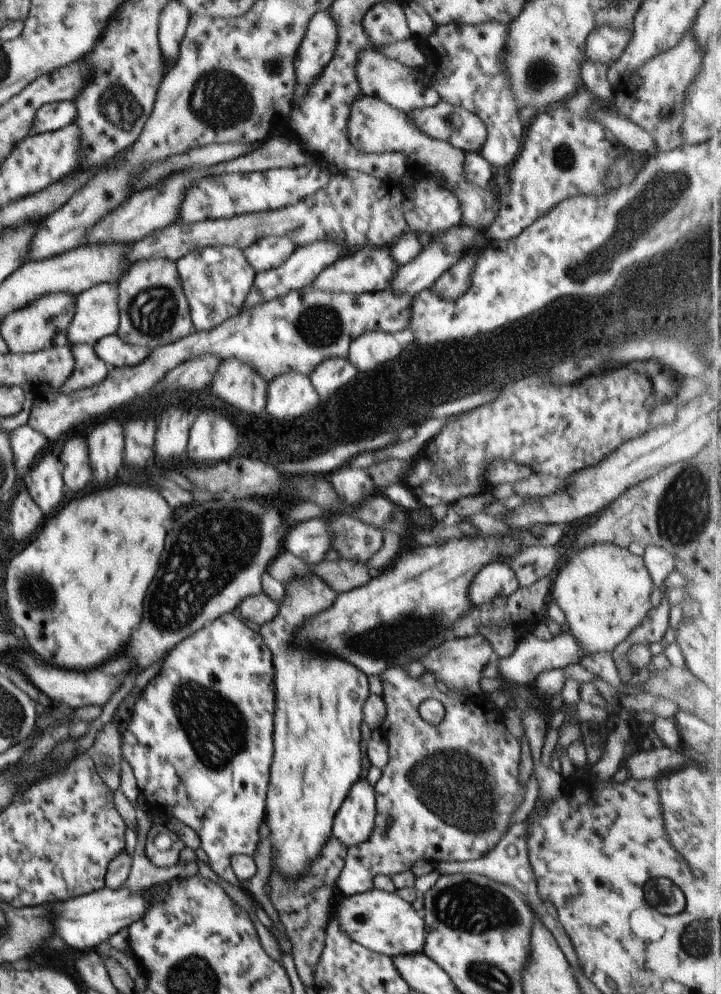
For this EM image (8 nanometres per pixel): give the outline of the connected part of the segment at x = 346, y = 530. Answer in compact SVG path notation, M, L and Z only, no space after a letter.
M337 514L331 518L329 526L333 528L333 548L341 554L341 558L365 562L381 548L383 532L359 522L357 518Z

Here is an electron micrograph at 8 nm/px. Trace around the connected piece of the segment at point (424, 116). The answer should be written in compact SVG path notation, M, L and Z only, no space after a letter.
M441 99L435 106L409 110L405 116L425 136L447 142L461 152L477 152L485 142L485 126L475 114Z

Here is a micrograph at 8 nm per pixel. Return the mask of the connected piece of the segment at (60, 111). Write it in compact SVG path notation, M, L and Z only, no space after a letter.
M51 102L37 108L32 120L32 134L41 134L59 130L66 124L73 123L75 106L71 102Z

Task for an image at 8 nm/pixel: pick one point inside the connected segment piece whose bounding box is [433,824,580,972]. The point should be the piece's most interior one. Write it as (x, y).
(509, 866)

